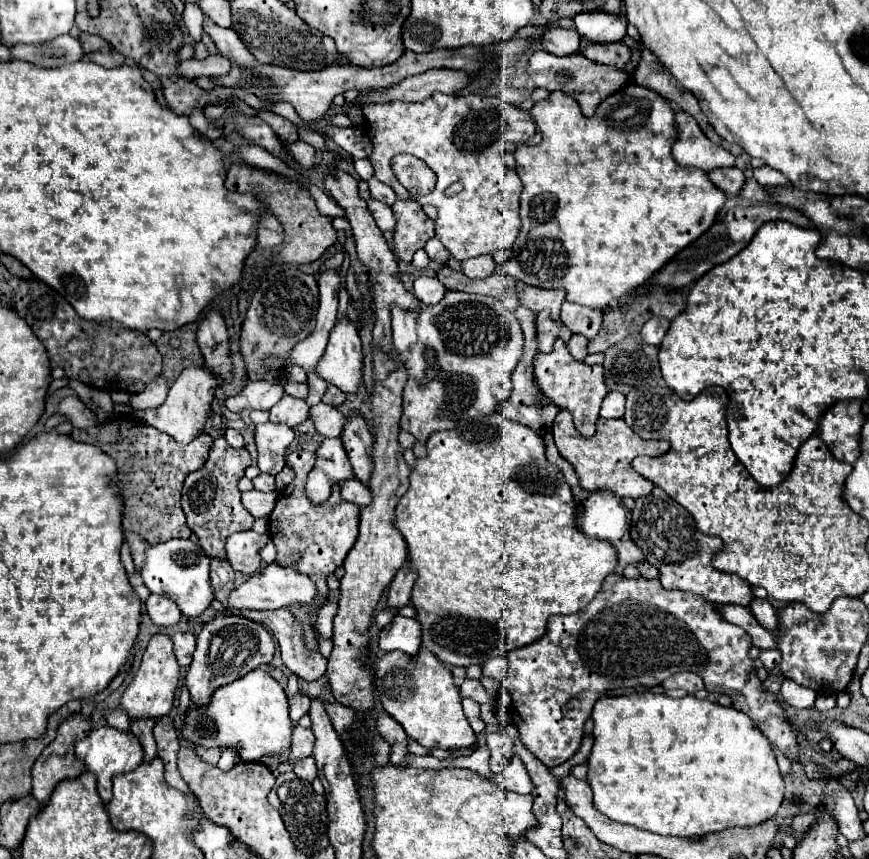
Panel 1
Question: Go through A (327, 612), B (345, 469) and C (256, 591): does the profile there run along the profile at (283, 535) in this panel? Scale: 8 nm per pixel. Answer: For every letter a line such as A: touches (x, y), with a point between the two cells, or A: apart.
A: touches (323, 602)
B: touches (306, 481)
C: touches (301, 573)

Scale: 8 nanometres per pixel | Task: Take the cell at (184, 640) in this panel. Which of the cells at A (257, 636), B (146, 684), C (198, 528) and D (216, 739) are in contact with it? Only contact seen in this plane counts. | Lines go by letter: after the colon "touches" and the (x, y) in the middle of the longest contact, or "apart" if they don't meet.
A: touches (193, 652)
B: touches (174, 653)
C: apart
D: apart

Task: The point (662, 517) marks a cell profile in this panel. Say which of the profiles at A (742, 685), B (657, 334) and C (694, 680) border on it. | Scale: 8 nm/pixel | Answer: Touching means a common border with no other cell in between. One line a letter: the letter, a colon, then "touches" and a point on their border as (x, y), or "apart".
A: touches (688, 592)
B: apart
C: apart

